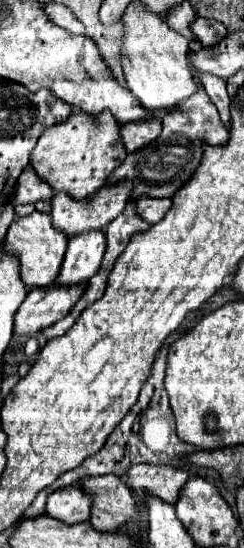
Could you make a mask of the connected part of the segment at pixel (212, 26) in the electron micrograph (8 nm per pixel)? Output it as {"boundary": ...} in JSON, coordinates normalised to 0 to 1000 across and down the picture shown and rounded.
{"boundary":[[[803,33],[795,40],[779,40],[779,55],[820,84],[877,84],[877,77],[902,77],[934,62],[934,55],[902,40],[852,33]]]}

